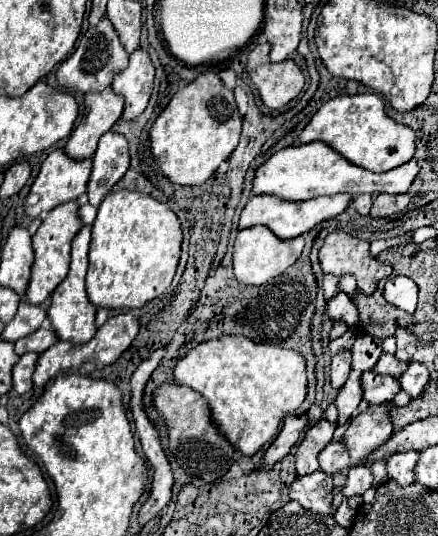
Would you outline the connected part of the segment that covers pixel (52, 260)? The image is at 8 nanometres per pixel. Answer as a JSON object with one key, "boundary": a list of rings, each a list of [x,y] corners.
{"boundary":[[[70,201],[66,205],[58,205],[54,207],[44,219],[42,225],[38,227],[36,235],[32,237],[34,241],[34,253],[36,253],[36,261],[34,261],[34,269],[32,269],[32,279],[26,291],[26,301],[40,305],[48,295],[52,295],[54,287],[58,287],[62,283],[62,279],[68,273],[68,265],[70,265],[70,243],[74,239],[74,235],[80,231],[82,221],[78,215],[78,201]]]}

